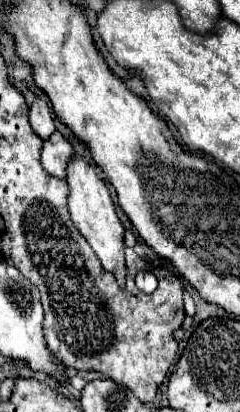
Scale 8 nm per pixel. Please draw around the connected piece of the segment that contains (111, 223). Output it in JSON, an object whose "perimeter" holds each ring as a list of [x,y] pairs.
{"perimeter":[[[74,159],[68,167],[68,187],[70,187],[70,197],[68,197],[68,207],[72,221],[76,229],[82,233],[82,237],[90,243],[94,249],[96,257],[100,259],[102,267],[110,273],[116,275],[118,285],[124,287],[126,283],[126,261],[124,261],[124,227],[116,215],[116,207],[110,199],[106,183],[96,175],[94,167],[88,165],[84,159]]]}

